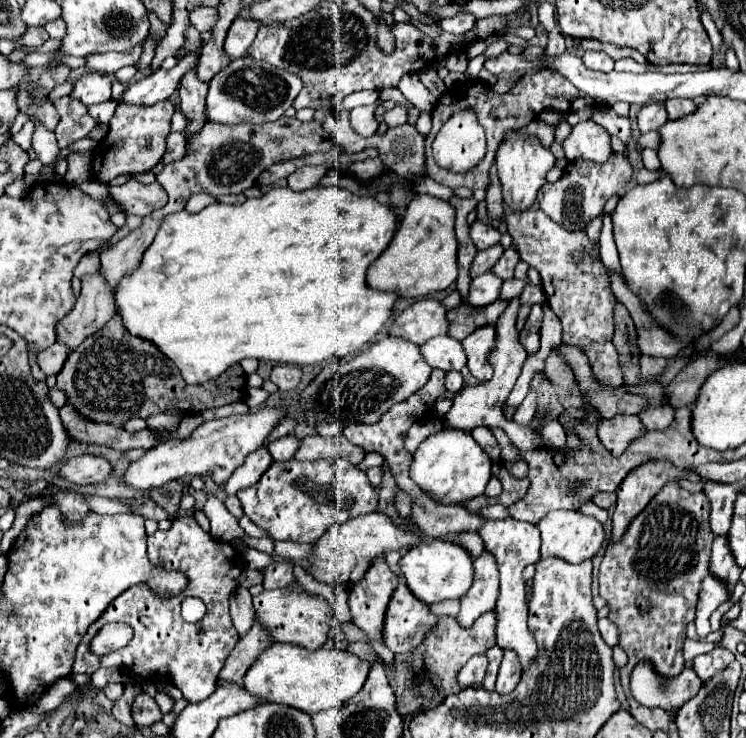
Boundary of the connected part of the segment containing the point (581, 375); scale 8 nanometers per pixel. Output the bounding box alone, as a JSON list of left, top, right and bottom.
[559,343,665,419]

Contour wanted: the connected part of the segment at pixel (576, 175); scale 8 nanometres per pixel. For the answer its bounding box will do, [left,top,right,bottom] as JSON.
[537,153,633,229]

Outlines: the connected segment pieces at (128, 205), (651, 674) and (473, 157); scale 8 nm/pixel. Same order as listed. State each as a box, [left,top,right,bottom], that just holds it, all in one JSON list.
[[109,179,167,217],[631,665,701,713],[433,109,485,173]]

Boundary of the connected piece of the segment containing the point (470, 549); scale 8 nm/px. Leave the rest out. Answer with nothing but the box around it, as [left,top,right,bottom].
[441,533,483,559]

